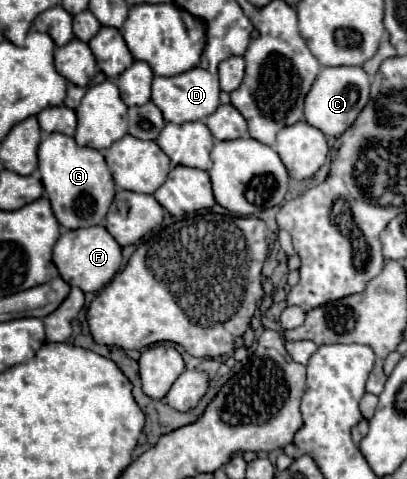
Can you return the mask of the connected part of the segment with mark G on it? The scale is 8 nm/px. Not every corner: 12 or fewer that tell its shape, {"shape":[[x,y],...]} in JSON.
{"shape":[[54,132],[38,168],[64,228],[104,224],[116,186],[104,156]]}

